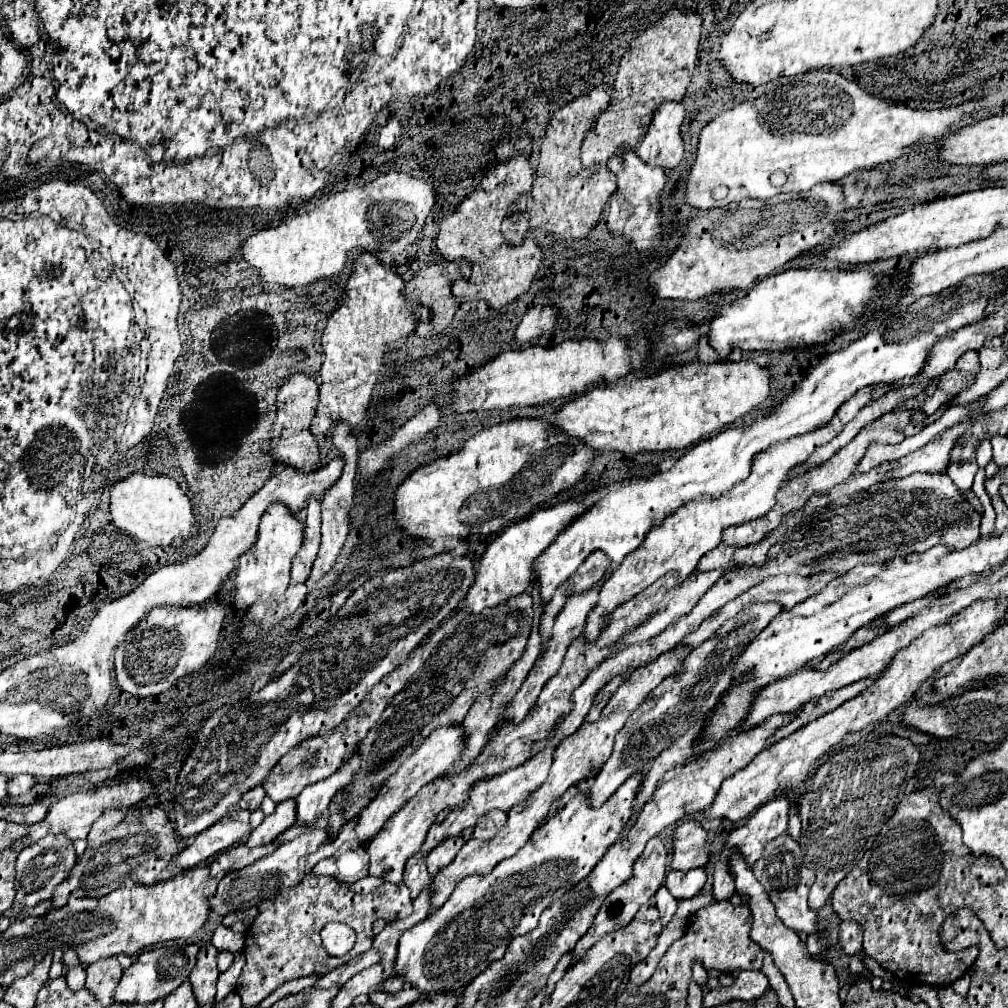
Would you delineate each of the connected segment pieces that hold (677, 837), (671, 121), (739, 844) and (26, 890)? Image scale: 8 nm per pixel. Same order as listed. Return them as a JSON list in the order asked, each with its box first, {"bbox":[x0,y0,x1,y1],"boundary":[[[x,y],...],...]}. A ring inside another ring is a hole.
[{"bbox":[671,821,709,871],"boundary":[[[681,821],[671,835],[671,869],[689,871],[695,867],[705,867],[709,861],[707,833],[695,821]]]},{"bbox":[637,101,685,169],"boundary":[[[663,101],[637,145],[637,155],[653,165],[663,169],[673,169],[683,159],[683,139],[681,123],[685,119],[685,109],[681,103]]]},{"bbox":[725,795,789,865],"boundary":[[[779,795],[775,801],[765,803],[743,827],[735,829],[729,835],[725,847],[737,847],[745,861],[753,865],[761,857],[765,845],[787,831],[789,807],[789,795]]]},{"bbox":[13,833,77,911],"boundary":[[[63,833],[45,835],[43,839],[39,839],[39,841],[31,843],[29,847],[25,847],[19,853],[19,861],[17,861],[19,873],[17,873],[17,897],[15,897],[15,903],[13,903],[13,911],[21,911],[25,907],[35,907],[37,903],[49,899],[53,889],[63,879],[67,879],[67,875],[71,873],[75,861],[77,861],[77,855],[75,855],[73,841]]]}]

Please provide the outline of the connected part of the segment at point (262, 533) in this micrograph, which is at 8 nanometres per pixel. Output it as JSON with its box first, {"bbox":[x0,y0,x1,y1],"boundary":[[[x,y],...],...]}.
{"bbox":[233,501,305,609],"boundary":[[[277,501],[267,507],[259,523],[259,533],[255,543],[239,559],[239,569],[235,579],[237,587],[233,595],[233,605],[237,609],[247,609],[261,601],[267,603],[285,593],[289,585],[291,559],[295,557],[295,553],[301,549],[301,543],[303,543],[303,529],[305,529],[303,523],[287,509],[287,505]]]}

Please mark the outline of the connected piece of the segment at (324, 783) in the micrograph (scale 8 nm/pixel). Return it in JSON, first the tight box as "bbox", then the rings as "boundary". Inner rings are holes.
{"bbox":[297,747,361,829],"boundary":[[[357,747],[351,751],[351,755],[347,755],[347,759],[341,763],[341,767],[333,775],[329,775],[327,779],[321,779],[319,783],[307,785],[297,797],[297,823],[305,821],[307,829],[313,829],[323,809],[333,799],[333,795],[353,781],[355,773],[359,771],[359,765],[361,765],[361,757]]]}

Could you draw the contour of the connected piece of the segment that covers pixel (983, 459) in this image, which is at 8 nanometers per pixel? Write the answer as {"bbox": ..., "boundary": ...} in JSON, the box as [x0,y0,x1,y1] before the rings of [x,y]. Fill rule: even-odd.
{"bbox":[977,441,991,467],"boundary":[[[983,441],[979,447],[977,447],[977,465],[979,467],[985,467],[987,463],[989,463],[989,459],[991,459],[991,443],[989,441]]]}

